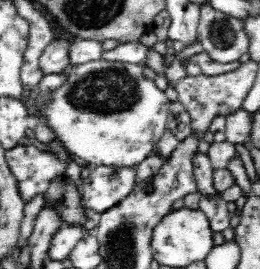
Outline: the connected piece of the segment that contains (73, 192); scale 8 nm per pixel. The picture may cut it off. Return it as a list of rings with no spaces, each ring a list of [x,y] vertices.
[[[66,172],[56,174],[43,195],[42,209],[54,209],[58,213],[60,227],[76,226],[86,234],[84,223],[88,218],[85,202],[80,197],[74,180]]]

